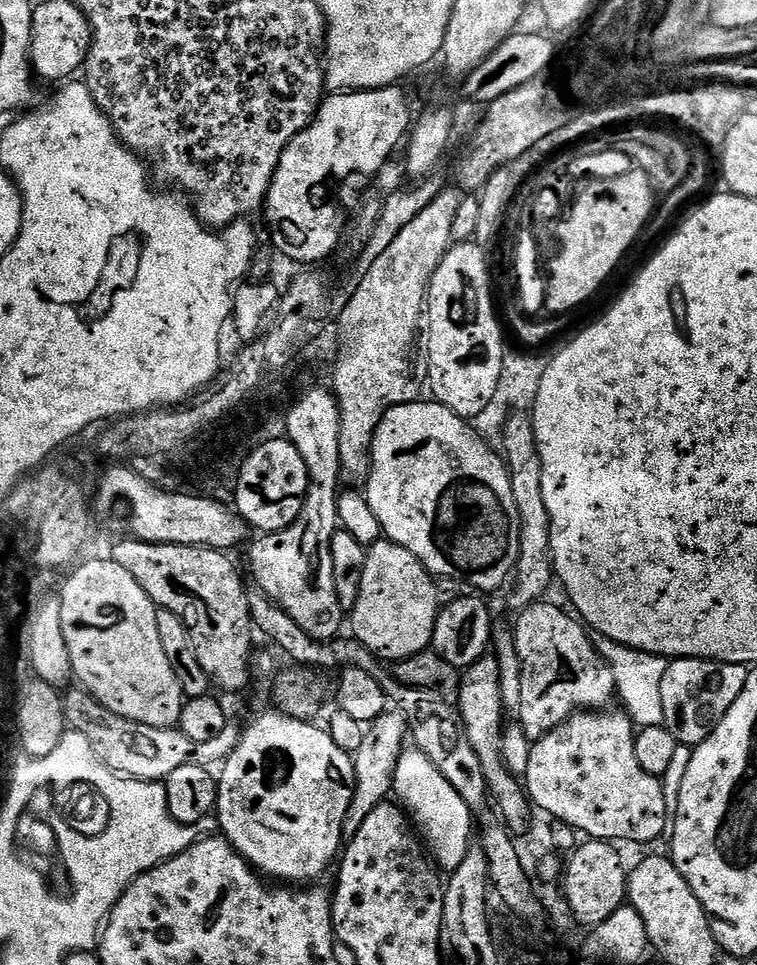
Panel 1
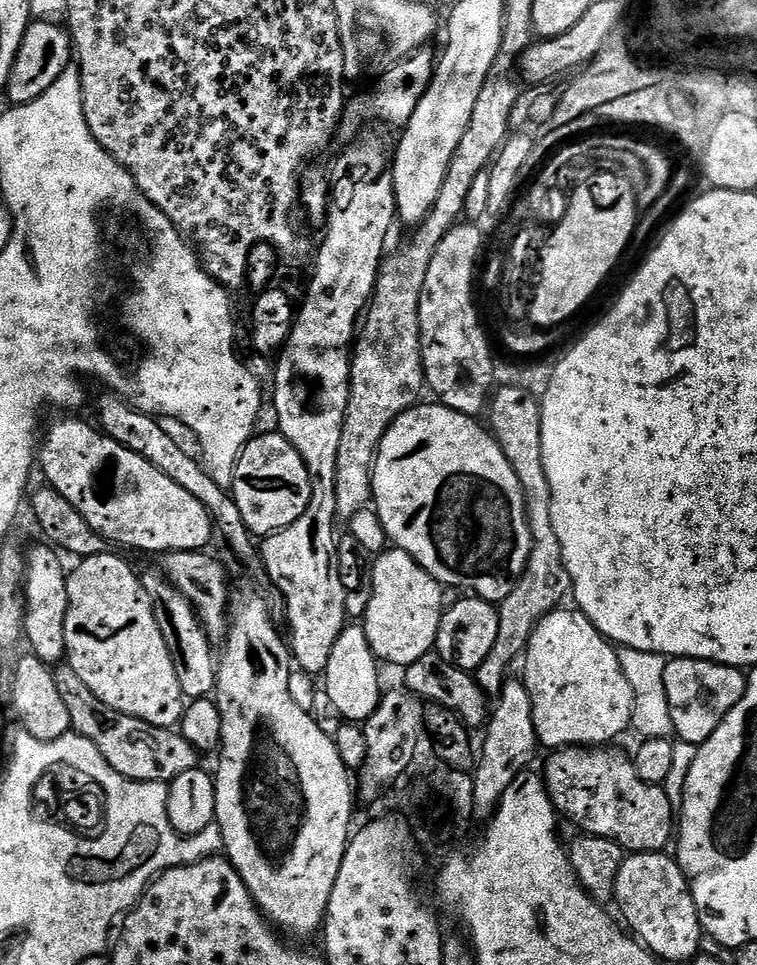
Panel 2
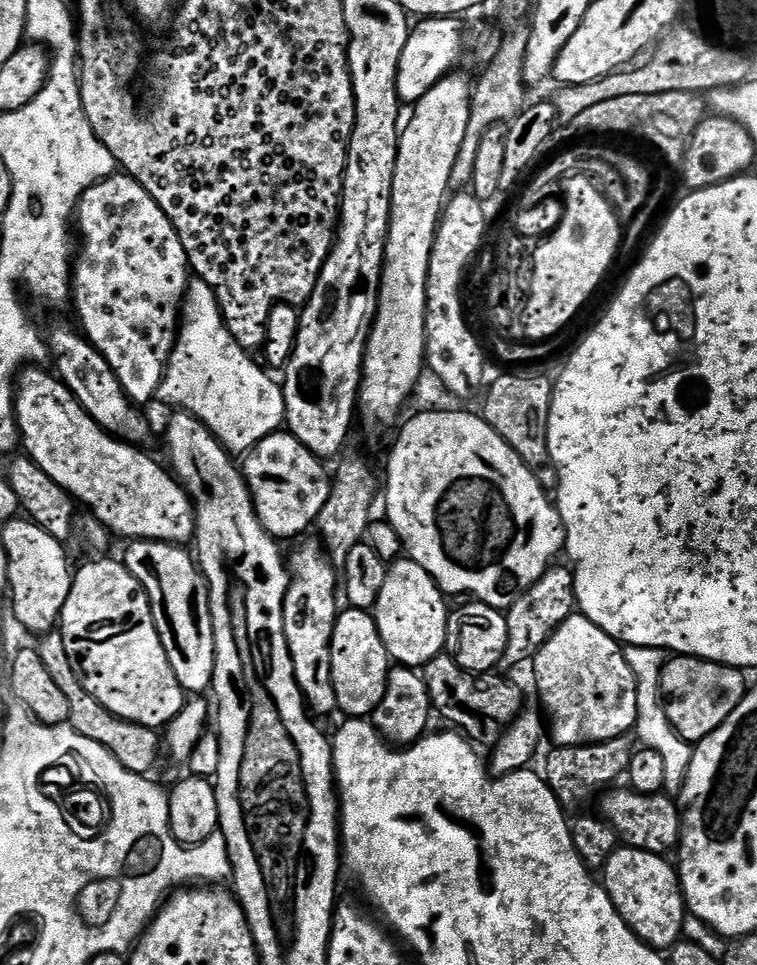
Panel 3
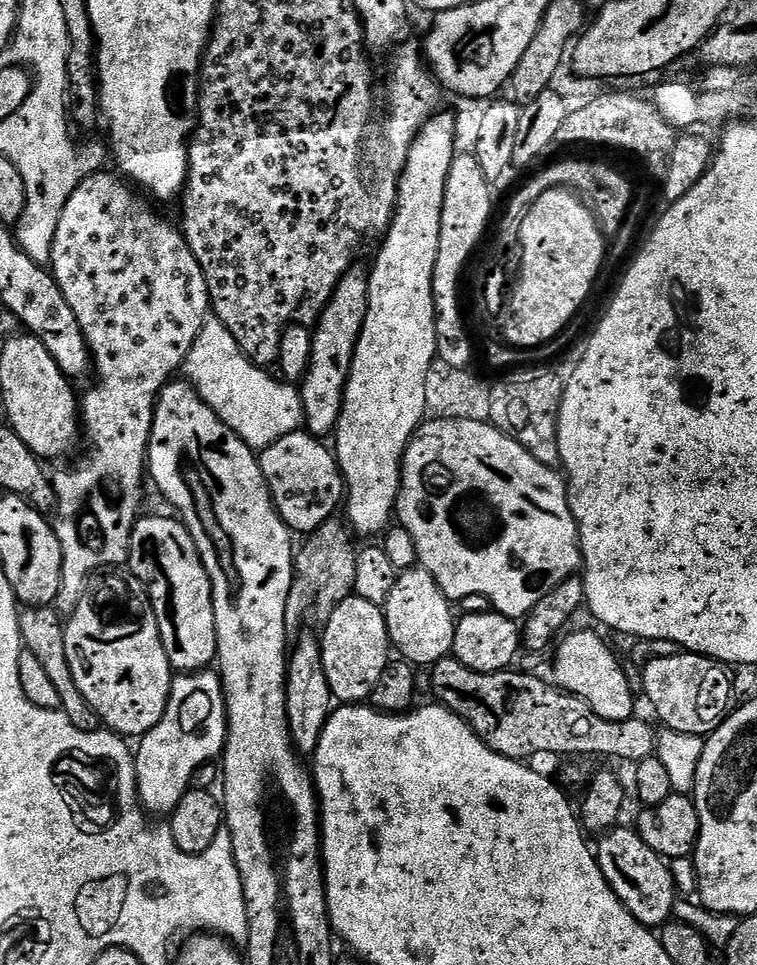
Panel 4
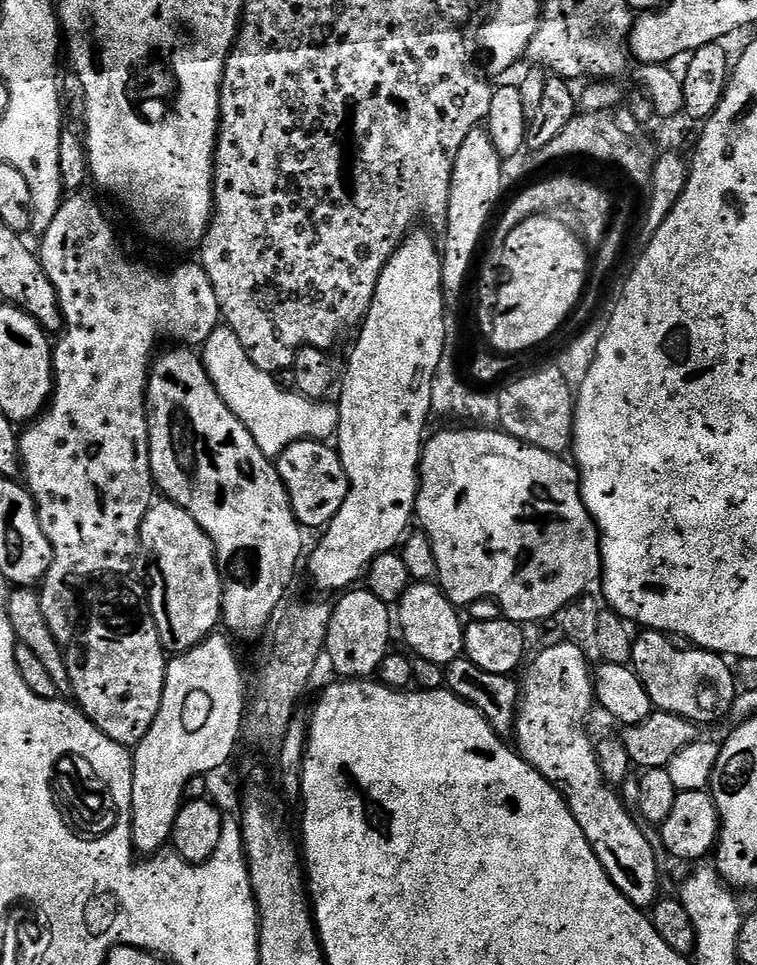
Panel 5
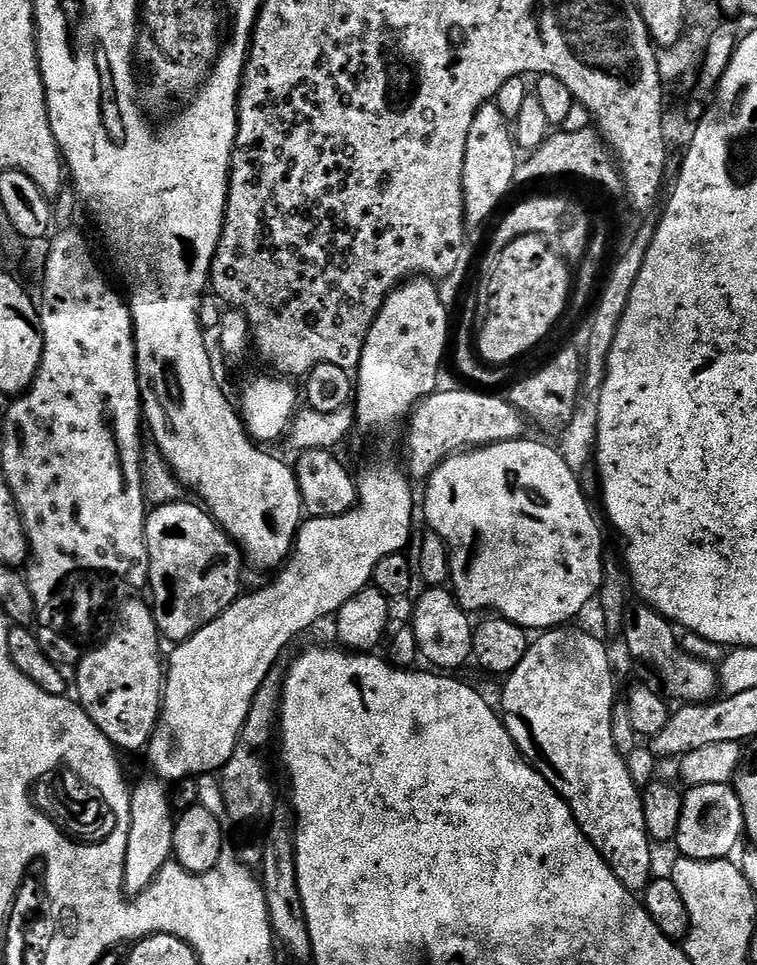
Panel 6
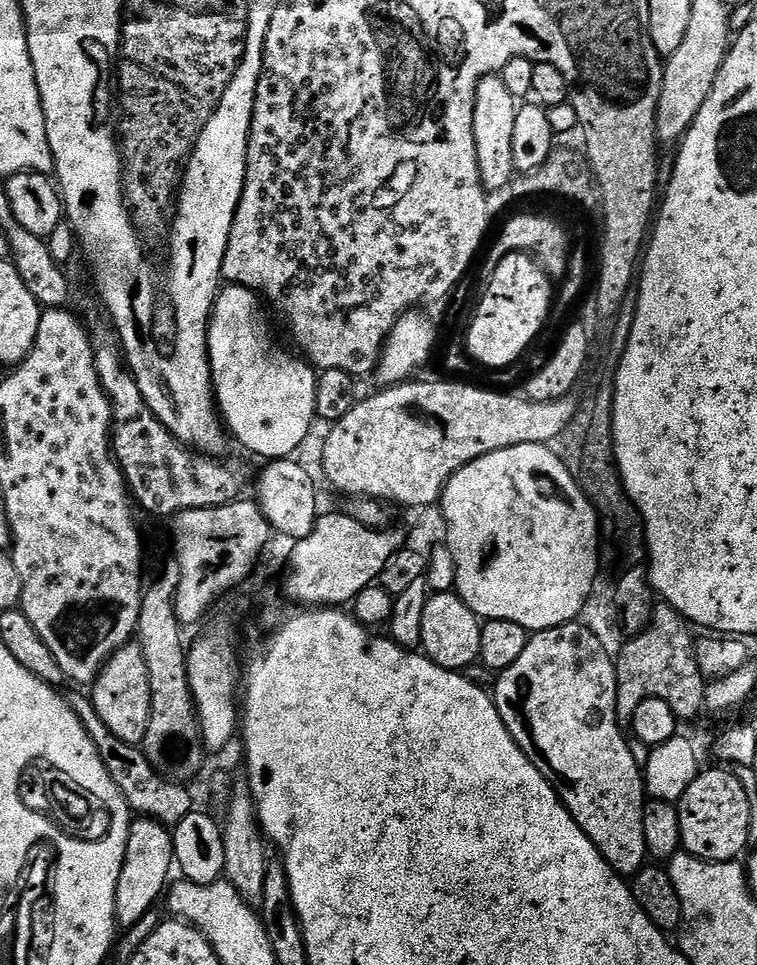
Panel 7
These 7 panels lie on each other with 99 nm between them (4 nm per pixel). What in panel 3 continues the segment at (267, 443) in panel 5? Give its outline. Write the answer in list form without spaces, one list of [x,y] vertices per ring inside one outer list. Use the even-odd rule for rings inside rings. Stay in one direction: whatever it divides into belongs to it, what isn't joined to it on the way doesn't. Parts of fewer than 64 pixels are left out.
[[[199,278],[193,279],[188,286],[188,293],[182,301],[182,319],[178,329],[176,345],[168,359],[164,377],[158,393],[159,403],[173,404],[173,409],[188,412],[198,418],[220,440],[220,445],[230,454],[247,454],[256,444],[272,432],[281,431],[284,424],[284,389],[267,376],[259,363],[251,360],[249,353],[230,334],[226,322],[220,313],[214,290],[206,286]]]

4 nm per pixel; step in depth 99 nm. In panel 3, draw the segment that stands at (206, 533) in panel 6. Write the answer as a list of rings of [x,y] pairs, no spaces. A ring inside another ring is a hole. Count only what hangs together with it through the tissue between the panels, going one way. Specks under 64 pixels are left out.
[[[133,540],[127,547],[128,553],[122,556],[122,563],[146,590],[154,614],[154,626],[158,630],[158,638],[162,638],[162,650],[166,650],[166,658],[170,658],[174,678],[178,678],[185,693],[207,693],[214,678],[216,647],[204,573],[200,571],[193,553],[188,553],[189,549],[179,544]]]

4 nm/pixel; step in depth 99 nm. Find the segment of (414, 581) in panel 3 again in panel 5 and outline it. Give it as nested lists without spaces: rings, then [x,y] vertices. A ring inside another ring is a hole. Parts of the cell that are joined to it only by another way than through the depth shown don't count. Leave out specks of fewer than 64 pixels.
[[[416,582],[407,590],[398,605],[398,632],[424,660],[447,666],[452,660],[461,659],[464,651],[465,625],[460,624],[457,605],[444,595],[444,589],[432,582]]]

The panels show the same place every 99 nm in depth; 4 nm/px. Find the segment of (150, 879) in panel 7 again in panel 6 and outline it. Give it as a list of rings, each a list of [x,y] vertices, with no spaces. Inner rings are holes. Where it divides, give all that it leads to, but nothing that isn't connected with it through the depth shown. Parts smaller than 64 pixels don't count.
[[[140,784],[131,789],[130,818],[128,819],[128,841],[124,859],[124,890],[129,897],[138,895],[154,882],[154,878],[173,859],[174,819],[173,801],[167,784]]]

